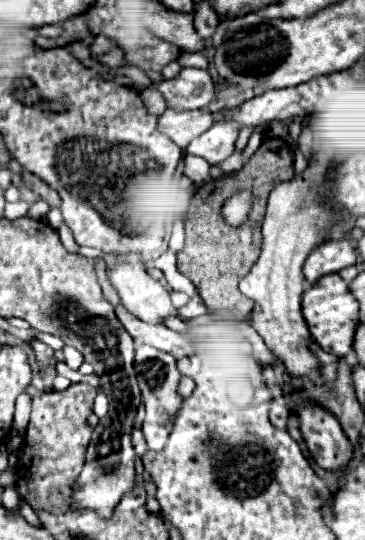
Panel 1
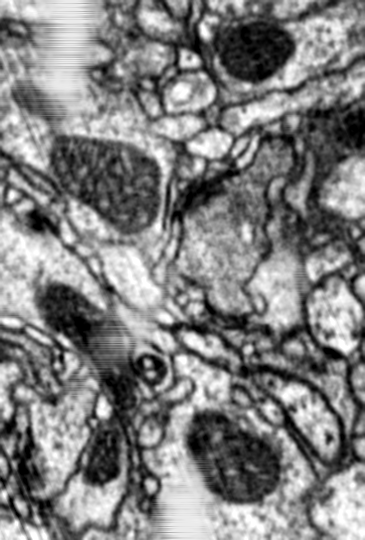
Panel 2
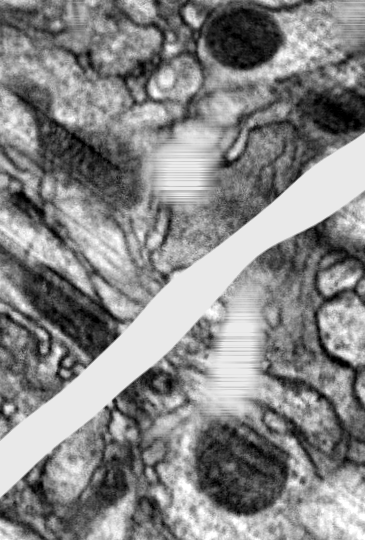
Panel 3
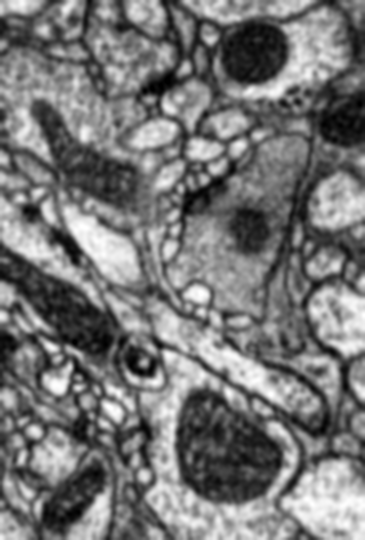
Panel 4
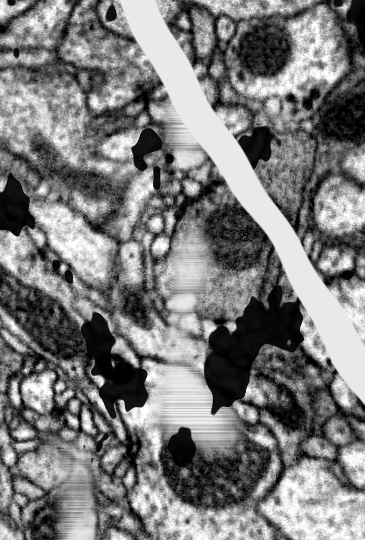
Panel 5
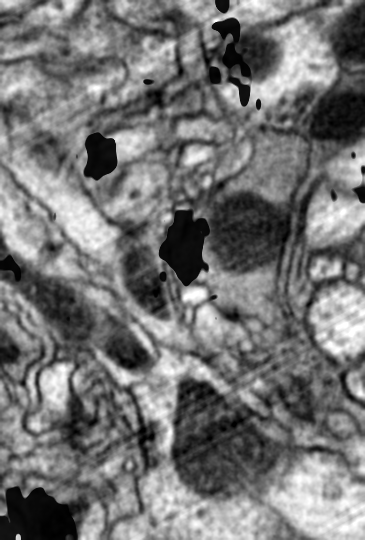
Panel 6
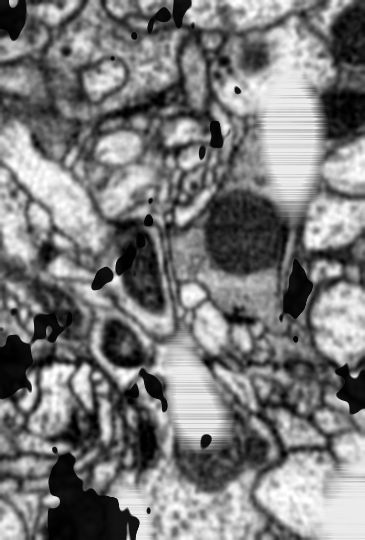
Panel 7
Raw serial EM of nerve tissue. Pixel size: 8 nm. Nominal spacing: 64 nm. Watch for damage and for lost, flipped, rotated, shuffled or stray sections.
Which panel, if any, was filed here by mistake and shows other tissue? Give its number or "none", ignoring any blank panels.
none

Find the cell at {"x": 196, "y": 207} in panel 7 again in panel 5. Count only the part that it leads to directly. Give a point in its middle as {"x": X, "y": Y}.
{"x": 162, "y": 245}

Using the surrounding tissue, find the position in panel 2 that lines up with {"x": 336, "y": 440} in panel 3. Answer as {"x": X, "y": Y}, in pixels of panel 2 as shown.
{"x": 330, "y": 434}

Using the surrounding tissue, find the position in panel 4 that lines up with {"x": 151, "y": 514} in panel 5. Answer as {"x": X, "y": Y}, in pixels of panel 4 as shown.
{"x": 162, "y": 508}

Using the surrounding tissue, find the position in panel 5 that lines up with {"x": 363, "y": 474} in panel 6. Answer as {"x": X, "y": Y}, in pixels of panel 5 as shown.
{"x": 350, "y": 481}

